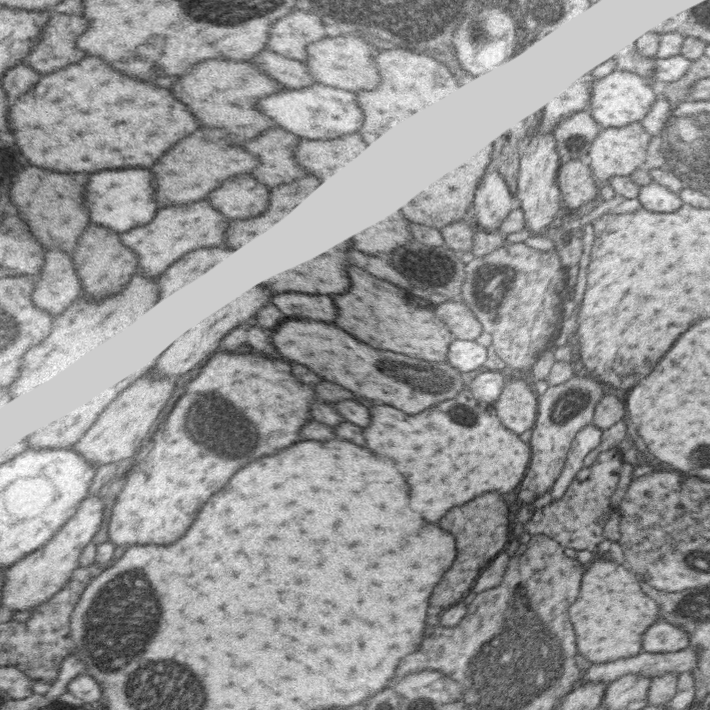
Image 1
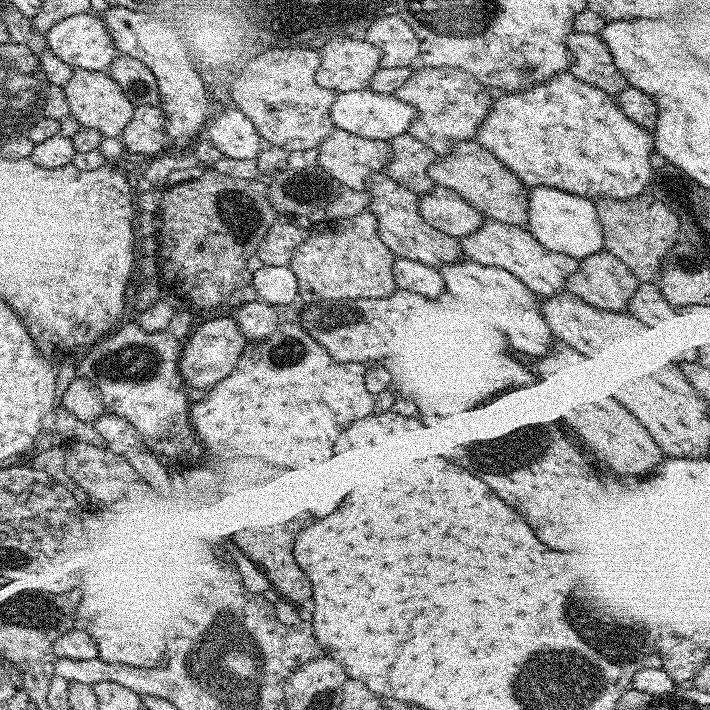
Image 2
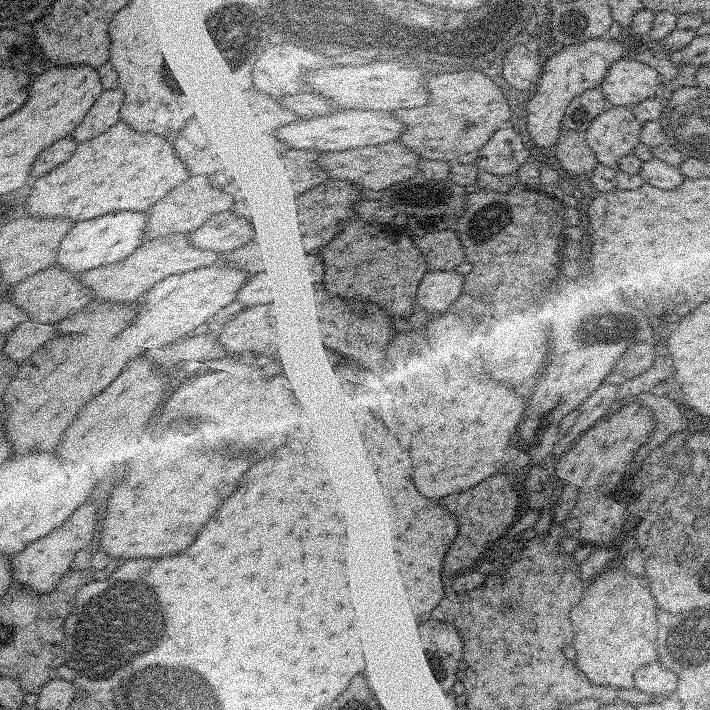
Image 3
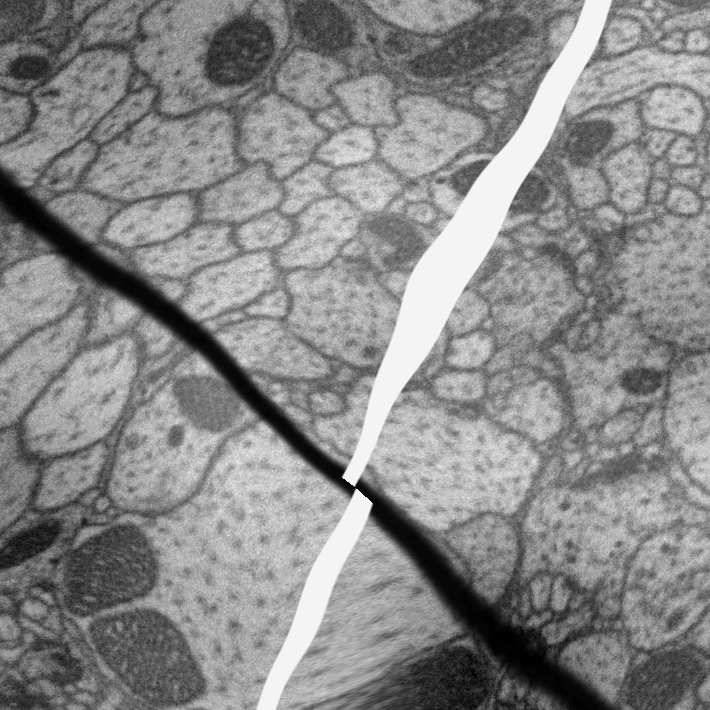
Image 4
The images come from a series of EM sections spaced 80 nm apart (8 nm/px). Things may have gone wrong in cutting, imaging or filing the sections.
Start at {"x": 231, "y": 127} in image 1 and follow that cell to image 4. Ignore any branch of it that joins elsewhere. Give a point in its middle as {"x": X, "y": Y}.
{"x": 272, "y": 129}

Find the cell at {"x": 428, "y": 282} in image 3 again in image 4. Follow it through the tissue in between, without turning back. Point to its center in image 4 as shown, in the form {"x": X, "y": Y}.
{"x": 475, "y": 350}

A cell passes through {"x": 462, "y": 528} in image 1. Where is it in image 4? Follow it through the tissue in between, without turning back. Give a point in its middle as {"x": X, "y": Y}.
{"x": 494, "y": 545}

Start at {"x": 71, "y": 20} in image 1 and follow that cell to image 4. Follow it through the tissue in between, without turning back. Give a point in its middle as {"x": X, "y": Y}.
{"x": 138, "y": 104}

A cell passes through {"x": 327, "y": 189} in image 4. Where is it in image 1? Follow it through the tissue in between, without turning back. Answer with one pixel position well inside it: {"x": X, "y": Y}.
{"x": 275, "y": 150}

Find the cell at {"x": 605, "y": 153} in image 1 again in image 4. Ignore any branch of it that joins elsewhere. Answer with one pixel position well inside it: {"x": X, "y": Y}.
{"x": 629, "y": 168}

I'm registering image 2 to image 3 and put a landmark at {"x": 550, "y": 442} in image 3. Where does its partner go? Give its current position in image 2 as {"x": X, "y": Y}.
{"x": 158, "y": 460}

